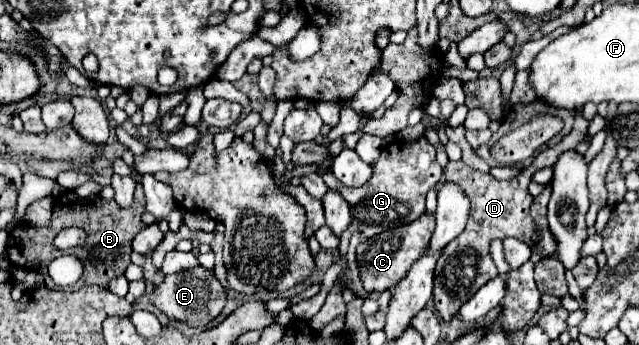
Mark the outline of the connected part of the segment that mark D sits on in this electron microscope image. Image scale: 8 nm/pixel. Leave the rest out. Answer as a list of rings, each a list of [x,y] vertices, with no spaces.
[[[576,110],[576,120],[574,120],[574,130],[556,146],[550,146],[546,150],[542,150],[536,160],[532,162],[532,166],[524,168],[520,172],[518,178],[514,180],[496,180],[490,174],[482,174],[476,172],[474,168],[466,166],[462,160],[460,162],[448,162],[448,166],[444,168],[444,180],[454,182],[458,186],[464,188],[466,196],[472,200],[472,208],[470,208],[470,220],[464,228],[464,232],[454,238],[444,250],[442,256],[436,264],[436,276],[434,276],[434,308],[438,310],[438,314],[442,316],[444,322],[450,322],[458,310],[462,308],[462,304],[466,304],[466,300],[470,300],[480,286],[484,286],[490,278],[494,278],[498,274],[488,246],[494,238],[506,238],[506,236],[514,236],[522,242],[530,242],[532,234],[534,234],[534,220],[530,216],[530,204],[532,204],[532,196],[528,194],[528,184],[532,180],[532,174],[540,168],[552,166],[558,156],[566,150],[574,150],[578,142],[582,142],[586,138],[586,130],[588,130],[588,120],[582,116],[582,110]]]

